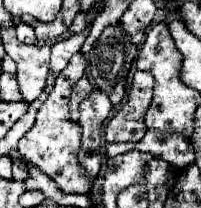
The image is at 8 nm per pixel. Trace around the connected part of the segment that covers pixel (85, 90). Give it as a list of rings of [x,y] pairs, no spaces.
[[[84,76],[76,86],[74,86],[74,92],[72,92],[72,98],[70,98],[70,114],[72,114],[72,120],[78,120],[80,118],[80,112],[78,112],[78,106],[82,102],[82,98],[90,96],[92,92],[92,84],[90,80]]]

